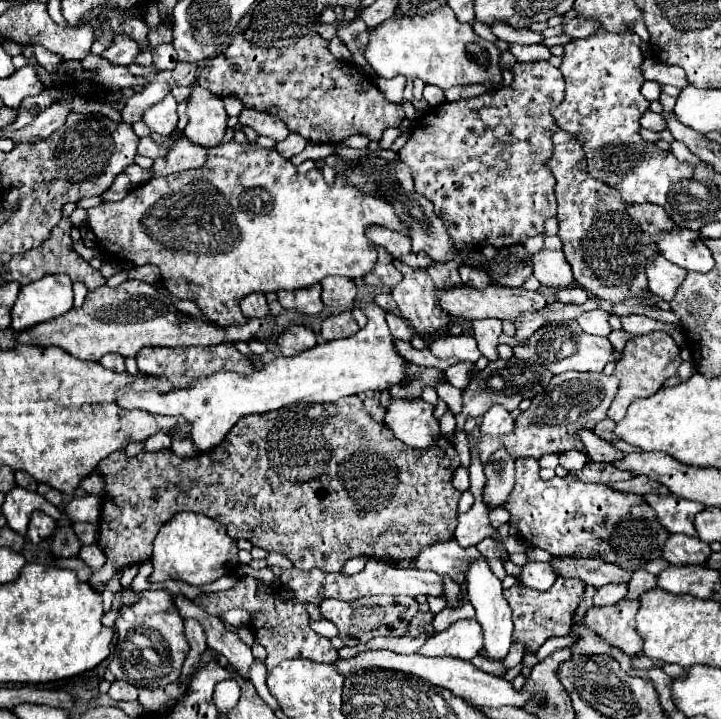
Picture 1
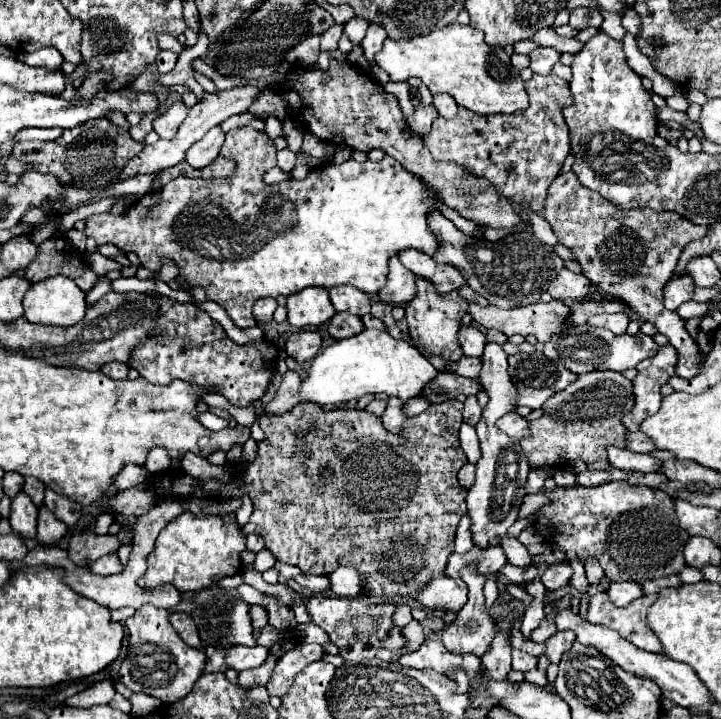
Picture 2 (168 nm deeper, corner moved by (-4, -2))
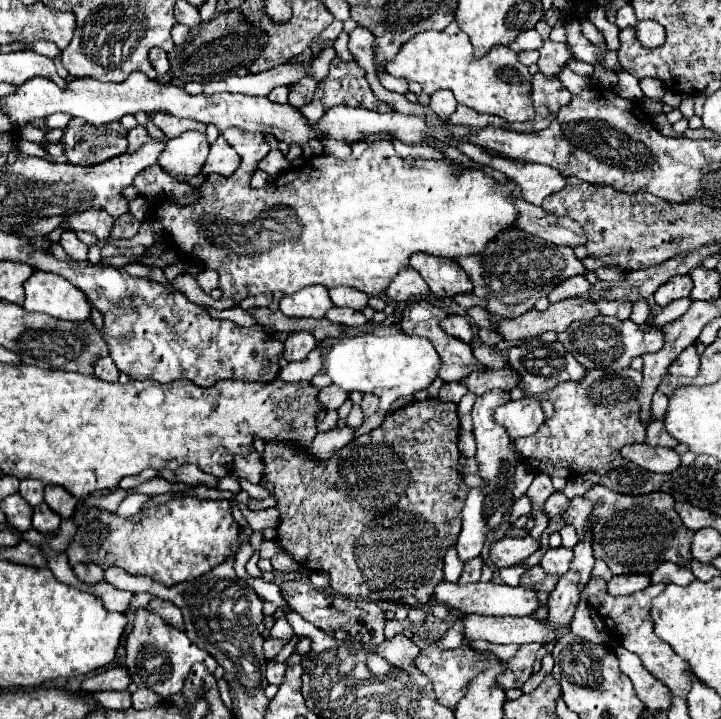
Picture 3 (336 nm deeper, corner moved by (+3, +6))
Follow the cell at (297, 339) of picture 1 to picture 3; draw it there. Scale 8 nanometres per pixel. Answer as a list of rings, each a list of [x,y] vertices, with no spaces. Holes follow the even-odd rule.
[[[293,332],[287,336],[285,340],[285,360],[293,362],[293,360],[303,360],[307,358],[307,354],[317,346],[317,340],[307,334],[307,332]]]

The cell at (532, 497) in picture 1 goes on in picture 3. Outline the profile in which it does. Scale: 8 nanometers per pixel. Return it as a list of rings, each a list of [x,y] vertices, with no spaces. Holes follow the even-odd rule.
[[[593,484],[583,498],[593,502],[595,558],[605,560],[613,574],[651,574],[663,562],[679,566],[687,566],[691,562],[693,556],[689,548],[693,532],[679,520],[669,494],[649,492],[631,496]]]

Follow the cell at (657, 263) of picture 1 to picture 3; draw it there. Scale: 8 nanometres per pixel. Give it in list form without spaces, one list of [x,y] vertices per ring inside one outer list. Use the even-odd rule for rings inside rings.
[[[687,274],[685,276],[673,276],[667,284],[663,284],[659,288],[659,292],[655,292],[655,302],[659,306],[667,306],[671,300],[689,296],[691,290],[693,290],[693,282]]]

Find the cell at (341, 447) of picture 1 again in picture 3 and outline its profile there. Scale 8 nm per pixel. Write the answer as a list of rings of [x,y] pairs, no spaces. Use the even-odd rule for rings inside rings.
[[[427,398],[419,402],[411,402],[393,414],[389,414],[383,424],[369,434],[363,434],[355,440],[351,440],[347,446],[339,450],[339,454],[331,456],[329,460],[317,460],[315,456],[301,450],[297,442],[265,442],[263,450],[263,462],[265,472],[263,478],[267,482],[273,482],[273,496],[277,500],[275,508],[281,512],[281,520],[277,524],[277,542],[285,552],[289,552],[295,562],[305,566],[307,570],[323,570],[331,576],[331,588],[335,592],[341,592],[347,598],[367,598],[367,600],[389,600],[389,602],[403,602],[409,606],[423,606],[431,600],[433,588],[439,580],[443,580],[443,556],[449,546],[455,544],[459,530],[461,530],[461,508],[463,498],[467,494],[467,484],[463,482],[461,474],[457,472],[457,436],[459,436],[459,418],[457,418],[457,406],[453,402],[443,402],[439,398]]]

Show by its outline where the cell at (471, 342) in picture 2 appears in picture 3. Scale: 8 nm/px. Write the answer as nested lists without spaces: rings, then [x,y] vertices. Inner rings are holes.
[[[447,316],[447,318],[441,322],[441,328],[443,328],[447,334],[465,340],[467,344],[471,344],[471,340],[473,340],[473,330],[471,330],[471,326],[469,326],[469,320],[463,318],[463,316]]]

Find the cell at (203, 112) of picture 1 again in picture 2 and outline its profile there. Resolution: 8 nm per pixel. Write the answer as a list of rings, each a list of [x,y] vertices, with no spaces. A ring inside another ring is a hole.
[[[214,126],[210,132],[206,132],[206,136],[202,140],[198,140],[196,144],[190,146],[184,160],[192,168],[206,168],[208,164],[212,164],[218,158],[222,144],[224,144],[224,132],[220,130],[220,126]]]

